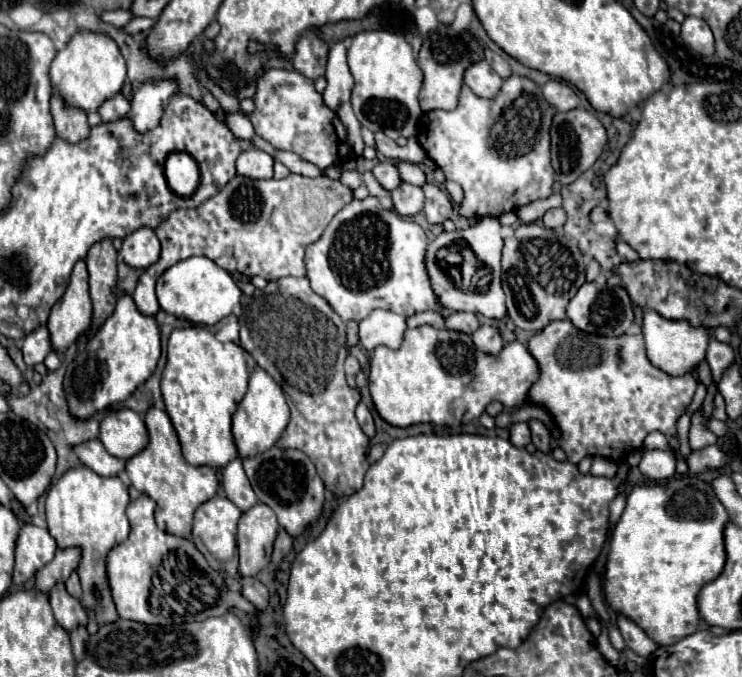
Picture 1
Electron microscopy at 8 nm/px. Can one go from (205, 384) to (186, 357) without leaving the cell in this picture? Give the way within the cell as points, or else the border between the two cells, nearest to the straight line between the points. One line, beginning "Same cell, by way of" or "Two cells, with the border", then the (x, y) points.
Same cell, by way of (199, 380), (200, 367)

